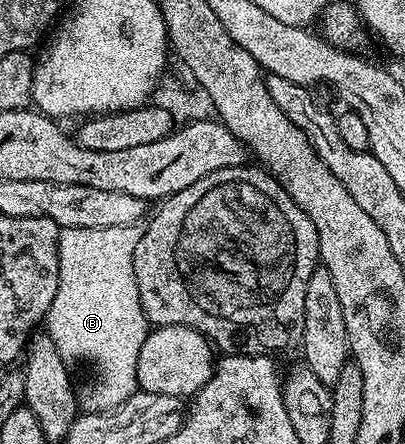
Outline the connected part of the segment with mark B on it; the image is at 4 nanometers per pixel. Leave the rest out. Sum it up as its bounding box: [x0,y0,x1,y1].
[45,224,149,412]

